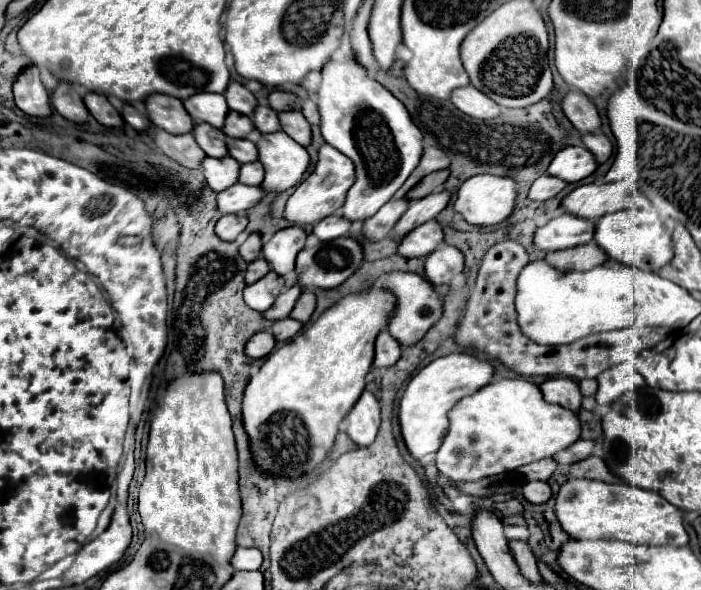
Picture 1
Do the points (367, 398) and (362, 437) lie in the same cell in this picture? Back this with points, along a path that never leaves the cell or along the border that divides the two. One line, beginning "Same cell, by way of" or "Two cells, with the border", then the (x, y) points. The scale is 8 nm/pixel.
Same cell, by way of (366, 419)

